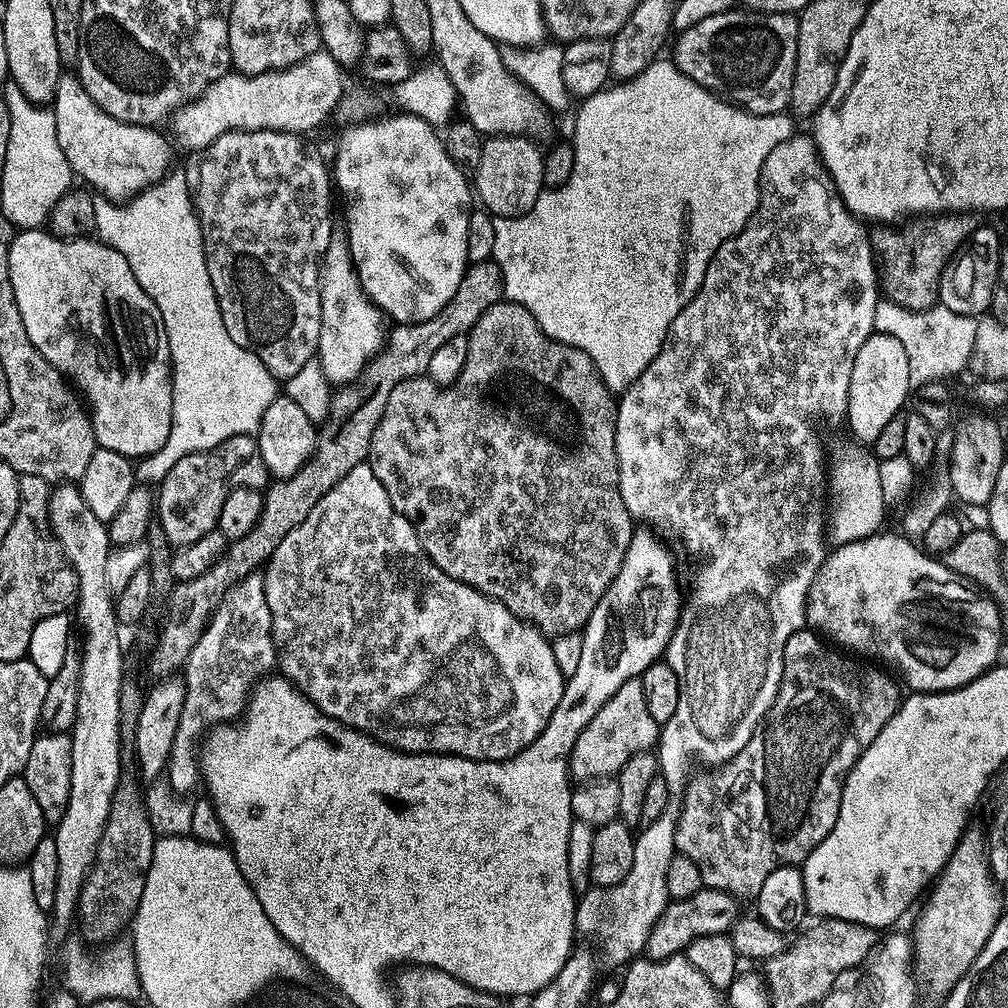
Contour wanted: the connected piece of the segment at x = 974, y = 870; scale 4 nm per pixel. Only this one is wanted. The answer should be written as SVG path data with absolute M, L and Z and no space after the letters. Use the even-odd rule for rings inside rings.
M971 834L961 836L948 865L936 877L930 891L932 894L916 920L916 929L910 932L914 964L919 975L924 975L934 987L951 990L966 970L970 970L974 958L982 954L982 946L986 946L1002 915L1002 902L988 866L985 841Z

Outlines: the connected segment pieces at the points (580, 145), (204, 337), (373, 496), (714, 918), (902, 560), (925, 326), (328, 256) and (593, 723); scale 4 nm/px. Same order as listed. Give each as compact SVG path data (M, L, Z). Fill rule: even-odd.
M657 58L651 64L629 80L622 80L579 101L580 109L576 112L576 125L572 128L570 143L574 150L574 174L560 188L550 188L541 192L534 206L525 216L492 216L494 222L494 254L492 260L500 271L503 299L530 310L550 338L563 344L574 346L590 354L590 362L598 370L602 382L614 394L623 394L654 362L662 350L664 339L668 336L674 318L694 298L706 278L706 270L718 250L730 238L744 230L746 222L756 213L760 205L760 175L766 158L779 144L794 135L793 117L784 112L775 112L765 116L756 116L745 108L720 99L715 92L706 90L686 78L682 70L671 59Z
M169 171L156 184L149 185L127 202L113 202L107 198L94 199L94 218L95 235L103 243L109 244L118 254L122 254L122 258L126 258L138 286L142 286L142 290L146 290L154 306L158 306L158 314L164 323L170 346L172 359L170 438L166 438L166 442L154 454L143 457L135 465L137 481L156 486L166 478L174 462L182 462L182 458L191 452L209 452L212 448L218 448L223 440L231 438L228 435L228 396L224 396L224 388L220 388L220 396L212 396L212 404L220 404L220 408L204 408L204 400L208 400L208 396L200 392L200 380L196 380L196 364L200 364L200 356L204 356L204 352L228 352L230 334L226 334L226 322L222 322L222 310L218 306L218 298L210 282L210 270L204 257L200 219L196 217L196 210L192 207L190 189L183 171ZM204 412L212 412L212 420L220 420L220 424L208 424L208 416L204 416Z
M367 462L354 466L354 470L350 470L350 474L346 474L346 478L342 478L342 482L338 482L330 494L323 496L310 514L306 514L305 520L290 530L286 538L282 538L282 546L274 550L265 569L264 585L266 606L270 606L272 636L276 640L279 671L295 684L306 699L314 702L322 714L356 732L365 732L379 744L395 748L397 752L435 752L441 756L461 756L467 760L508 760L530 746L538 734L542 734L564 693L566 678L558 670L558 662L554 662L554 650L549 637L506 610L502 602L491 600L445 574L426 554L412 523L393 508L386 494L386 486L378 482Z
M700 888L698 894L690 894L690 898L672 900L664 913L650 930L650 938L644 943L643 955L650 960L665 960L670 956L679 956L687 949L690 942L702 938L706 934L728 934L742 916L741 901L728 892L717 888Z
M887 530L881 531L875 536L868 536L865 540L855 540L849 544L833 547L833 549L833 552L831 549L827 553L824 565L820 568L819 574L814 578L814 582L808 591L808 605L806 606L804 618L807 627L811 631L819 634L821 637L827 638L833 645L839 646L841 649L855 654L857 657L867 658L869 661L879 662L881 665L889 664L889 666L884 666L891 669L905 685L908 683L912 687L909 689L916 694L951 692L954 688L963 688L964 685L970 683L971 680L978 679L982 673L987 672L989 668L999 661L996 659L1000 656L1000 634L1005 631L1005 628L1000 621L998 606L990 599L984 589L977 588L969 580L963 580L958 574L954 574L935 555L925 552L923 547L916 545L915 548L906 537L895 536L894 533L887 532Z
M887 298L877 299L874 310L875 331L890 334L890 338L898 338L898 343L906 349L906 358L910 358L910 382L913 389L926 382L947 381L948 376L956 376L963 368L969 367L974 350L976 321L975 316L954 314L954 310L939 306L910 309Z
M333 239L322 252L320 265L320 301L322 302L322 330L318 359L329 384L349 384L368 361L380 351L386 339L386 317L360 289L352 256L343 239Z
M643 679L622 682L616 693L586 722L586 730L578 734L568 763L571 779L576 782L597 780L602 776L615 777L634 754L649 751L660 739L661 725L654 722L646 706L646 690Z

